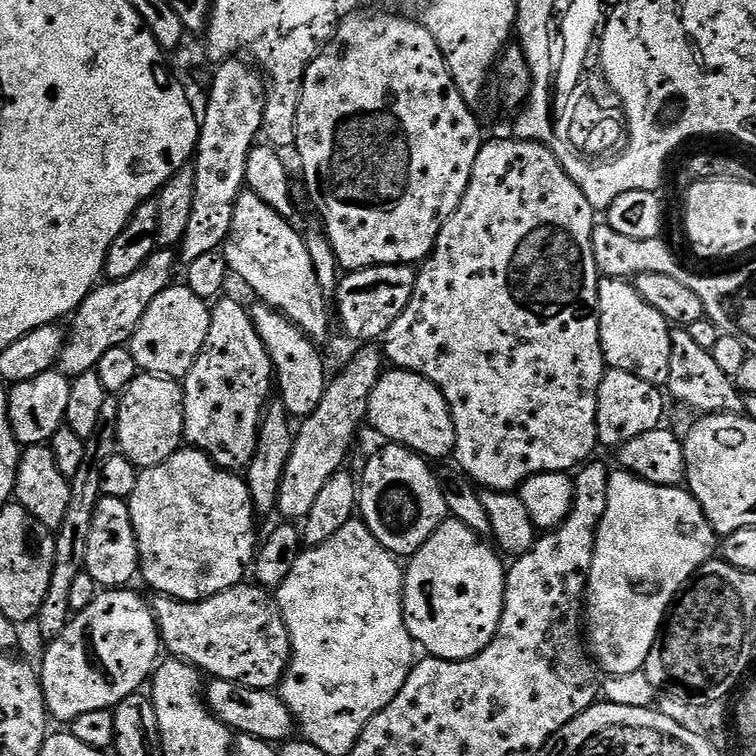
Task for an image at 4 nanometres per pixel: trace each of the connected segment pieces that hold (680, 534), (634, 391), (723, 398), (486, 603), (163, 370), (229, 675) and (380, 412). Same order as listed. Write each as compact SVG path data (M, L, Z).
M623 470L613 471L608 480L606 510L596 528L596 546L585 591L584 622L593 659L603 664L600 666L603 673L617 676L643 669L676 596L693 573L715 555L718 537L687 487L658 486Z
M608 368L605 371L598 390L598 406L596 407L596 439L612 450L620 449L630 438L638 438L638 434L646 434L646 430L654 430L665 423L664 400L666 396L657 385L642 382L634 374L626 374L626 370Z
M686 330L672 332L666 392L671 399L673 396L678 403L693 408L696 414L736 414L744 407L744 396L736 387L733 377L722 374L711 351L705 345L694 342Z
M449 518L438 526L438 530L434 530L434 534L430 534L430 538L407 561L406 571L404 573L404 621L410 630L413 641L415 641L423 651L425 648L425 650L428 651L425 653L427 653L429 657L437 660L469 660L478 655L482 650L486 650L486 646L494 638L494 634L498 630L500 619L502 618L502 610L504 609L506 568L505 565L500 565L499 558L501 559L497 549L493 547L491 543L485 542L481 537L477 536L474 530L470 530L462 522Z
M187 286L176 287L162 290L162 294L150 302L146 314L142 314L142 322L138 322L130 347L136 367L141 373L167 376L170 380L179 381L191 372L206 342L206 334L210 334L214 316L209 305L198 298L198 294L191 292Z
M252 582L214 594L205 600L185 602L153 595L150 600L160 642L173 657L185 660L201 673L218 680L234 680L243 688L272 690L284 679L292 658L288 627L273 593Z
M403 370L391 371L381 375L370 394L367 423L372 423L385 436L385 441L411 448L429 461L440 462L436 460L451 457L456 451L456 427L444 395L425 376Z

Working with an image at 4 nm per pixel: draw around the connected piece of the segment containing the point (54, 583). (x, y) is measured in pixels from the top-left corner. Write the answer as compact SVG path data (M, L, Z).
M105 395L102 402L102 410L98 417L98 423L94 426L94 434L84 442L86 455L82 458L82 466L78 466L78 474L74 474L70 490L70 506L66 506L66 518L62 518L62 526L55 529L56 537L54 571L51 574L51 582L48 592L39 608L36 619L44 641L51 642L65 631L72 611L70 608L71 585L78 573L84 569L86 558L86 542L90 542L90 522L94 522L94 510L98 506L102 491L101 484L104 481L104 468L109 461L117 455L118 445L118 410L120 401L115 395Z

